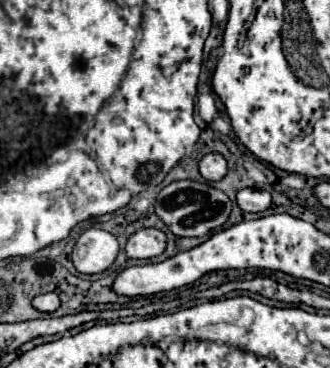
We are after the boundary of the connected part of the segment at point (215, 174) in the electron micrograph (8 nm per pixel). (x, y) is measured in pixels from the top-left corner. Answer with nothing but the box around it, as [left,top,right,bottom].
[199,153,227,181]

